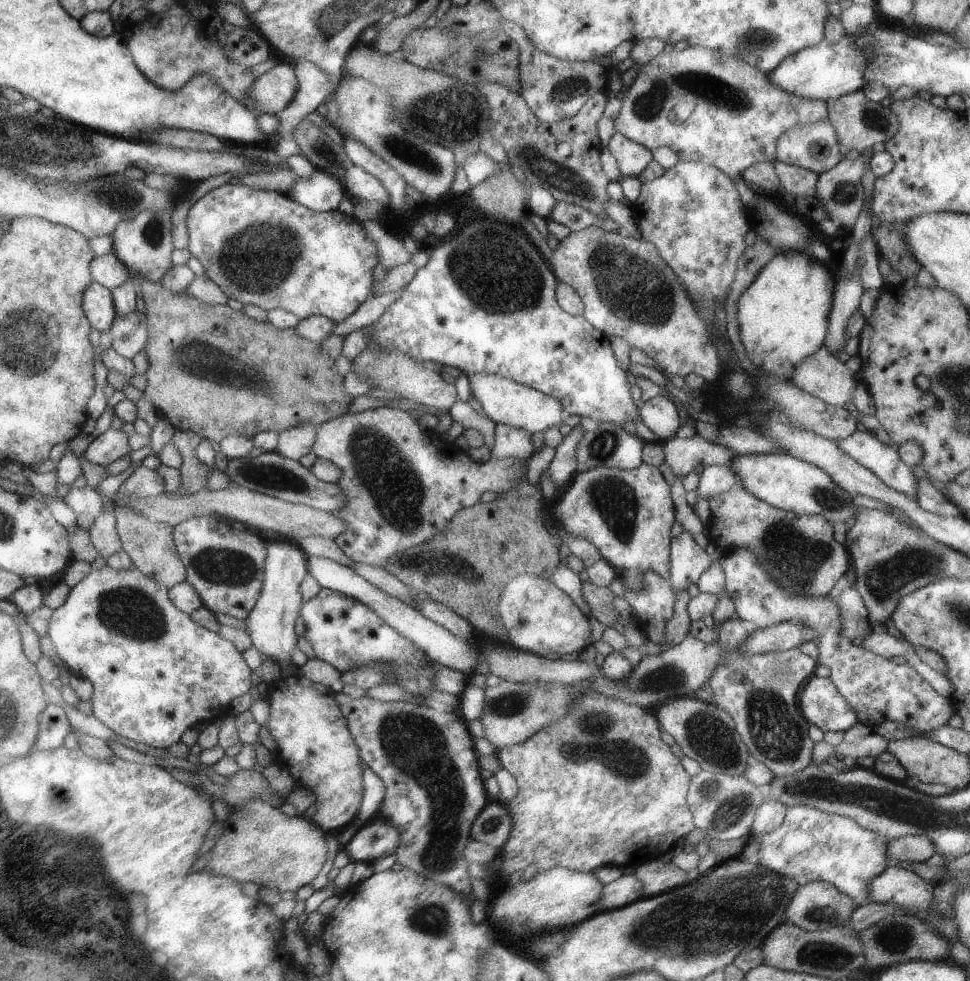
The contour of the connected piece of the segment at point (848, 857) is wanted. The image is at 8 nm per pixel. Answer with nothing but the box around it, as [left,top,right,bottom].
[751,806,888,906]

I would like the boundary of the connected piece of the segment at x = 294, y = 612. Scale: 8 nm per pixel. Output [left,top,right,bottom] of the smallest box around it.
[246,539,308,678]

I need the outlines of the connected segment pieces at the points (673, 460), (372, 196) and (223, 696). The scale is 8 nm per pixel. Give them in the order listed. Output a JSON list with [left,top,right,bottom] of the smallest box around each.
[[663,433,735,476],[344,167,390,209],[50,564,256,748]]

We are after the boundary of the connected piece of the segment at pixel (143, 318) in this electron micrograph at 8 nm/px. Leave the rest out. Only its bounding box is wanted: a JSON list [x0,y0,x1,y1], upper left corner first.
[110,312,150,359]

